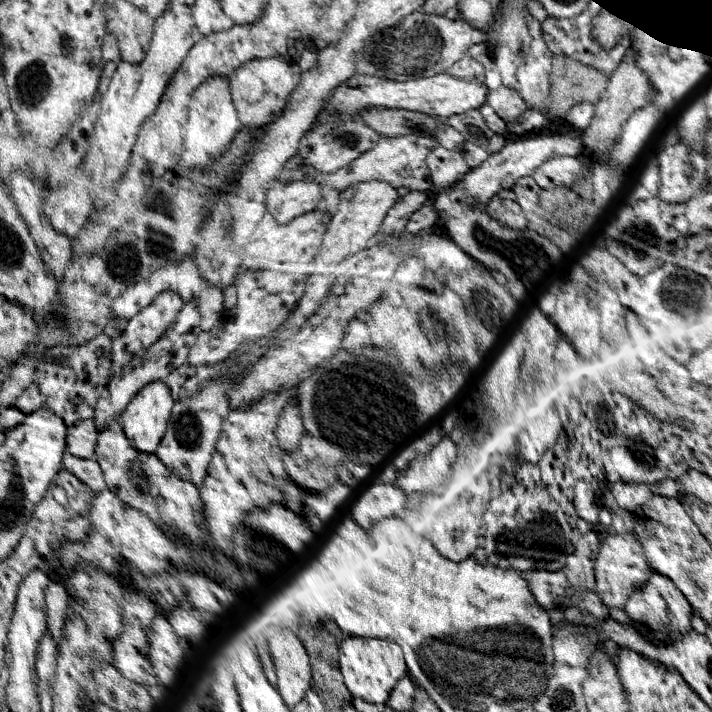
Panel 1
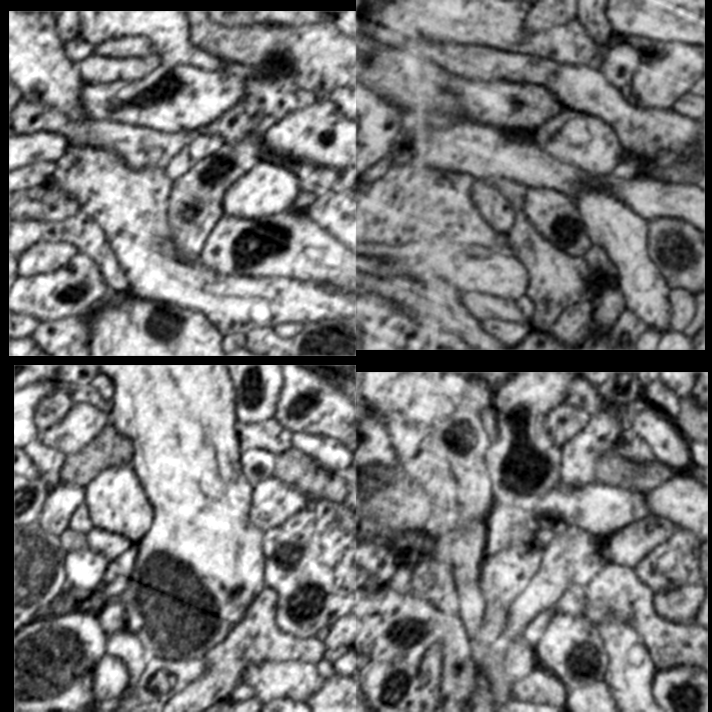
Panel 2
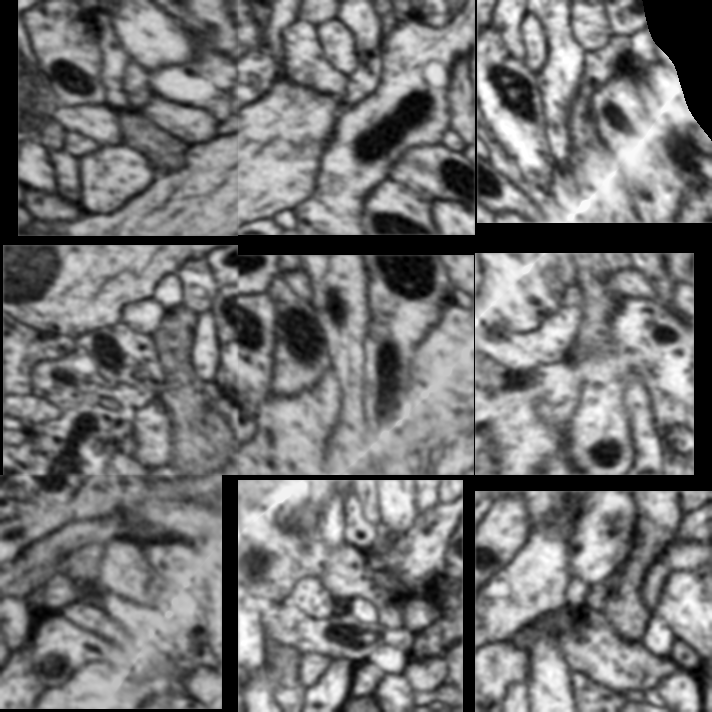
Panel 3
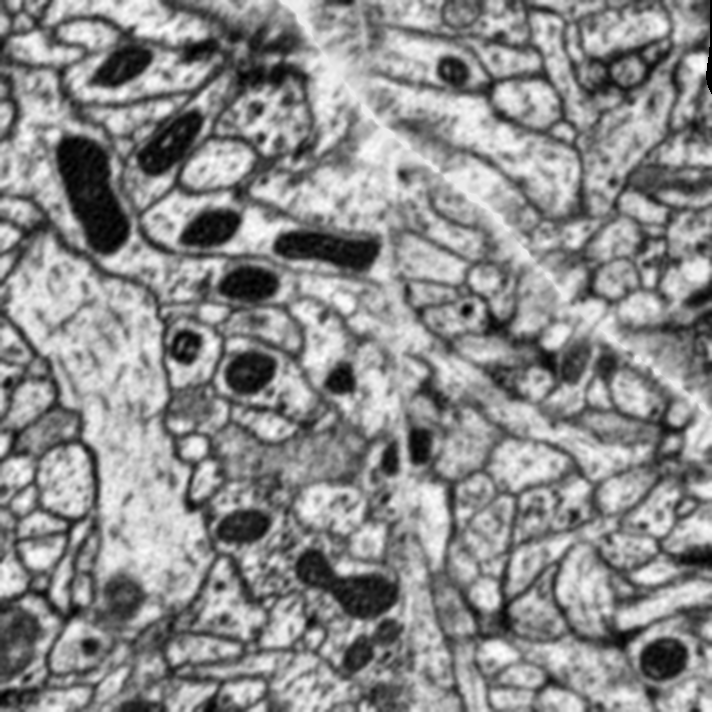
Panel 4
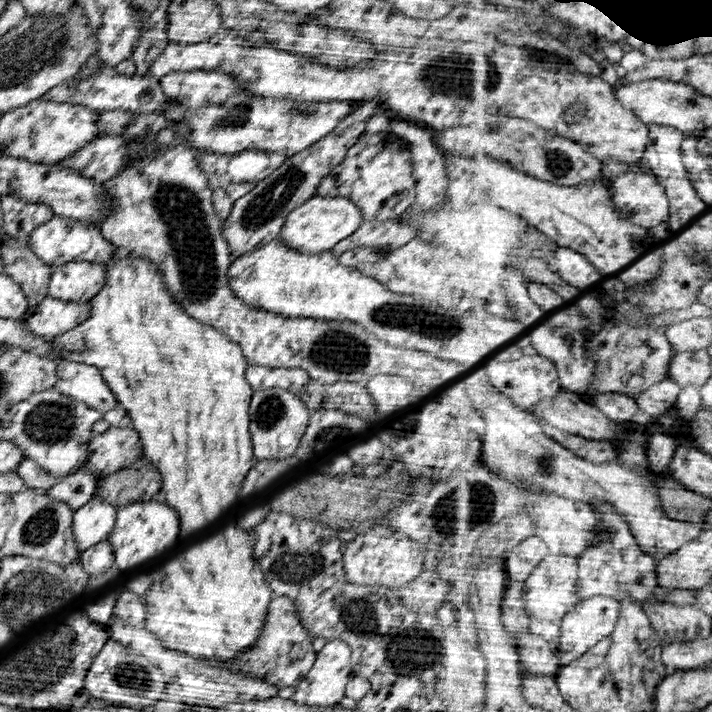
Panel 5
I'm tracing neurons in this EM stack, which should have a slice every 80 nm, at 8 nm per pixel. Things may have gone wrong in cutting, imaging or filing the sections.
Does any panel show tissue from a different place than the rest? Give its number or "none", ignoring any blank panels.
none

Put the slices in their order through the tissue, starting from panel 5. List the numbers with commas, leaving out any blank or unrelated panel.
5, 4, 3, 2, 1

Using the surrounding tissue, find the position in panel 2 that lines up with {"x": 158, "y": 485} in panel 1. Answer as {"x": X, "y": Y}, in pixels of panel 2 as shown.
{"x": 194, "y": 230}

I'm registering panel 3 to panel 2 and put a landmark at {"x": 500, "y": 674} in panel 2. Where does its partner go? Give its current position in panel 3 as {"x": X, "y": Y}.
{"x": 22, "y": 580}

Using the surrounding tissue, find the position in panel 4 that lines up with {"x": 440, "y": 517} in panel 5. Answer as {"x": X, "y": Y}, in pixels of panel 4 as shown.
{"x": 383, "y": 462}

